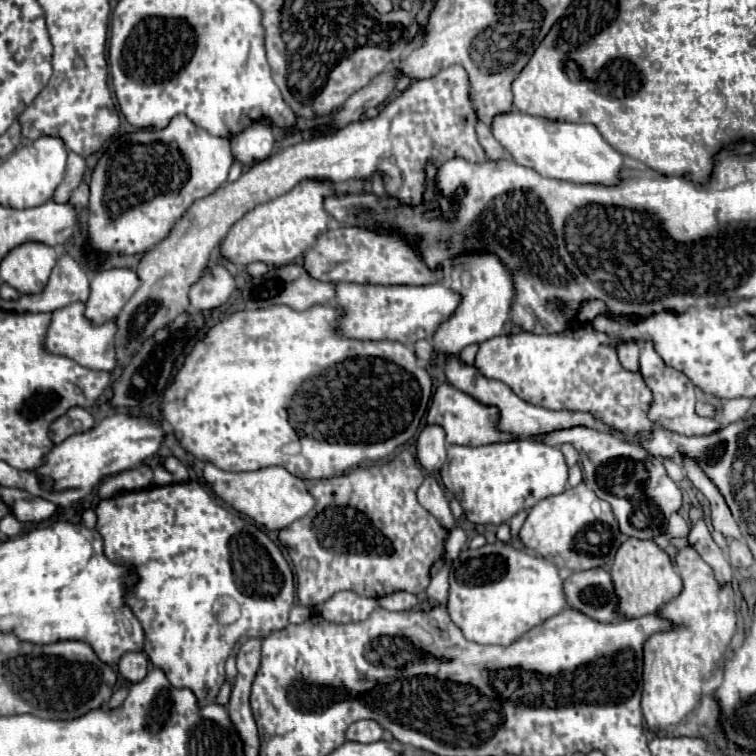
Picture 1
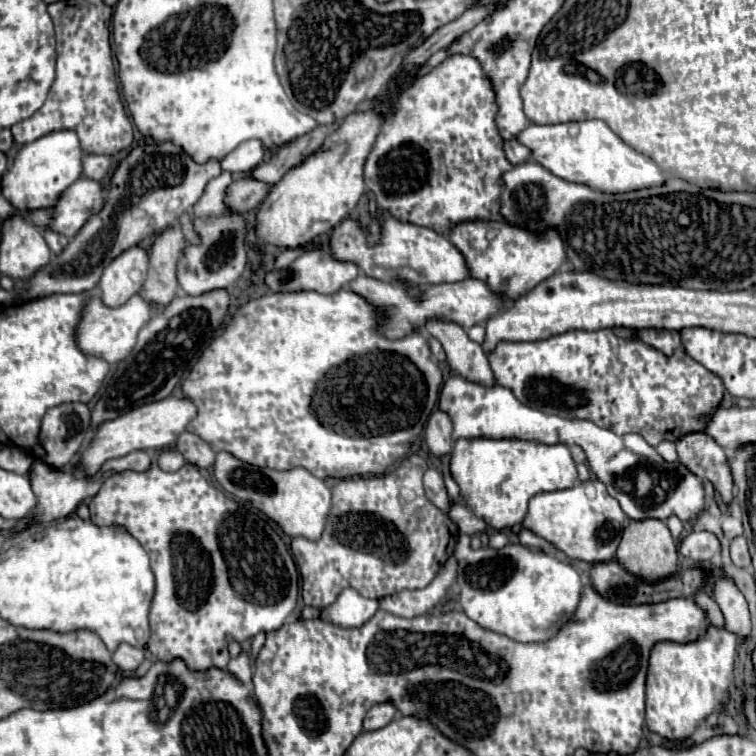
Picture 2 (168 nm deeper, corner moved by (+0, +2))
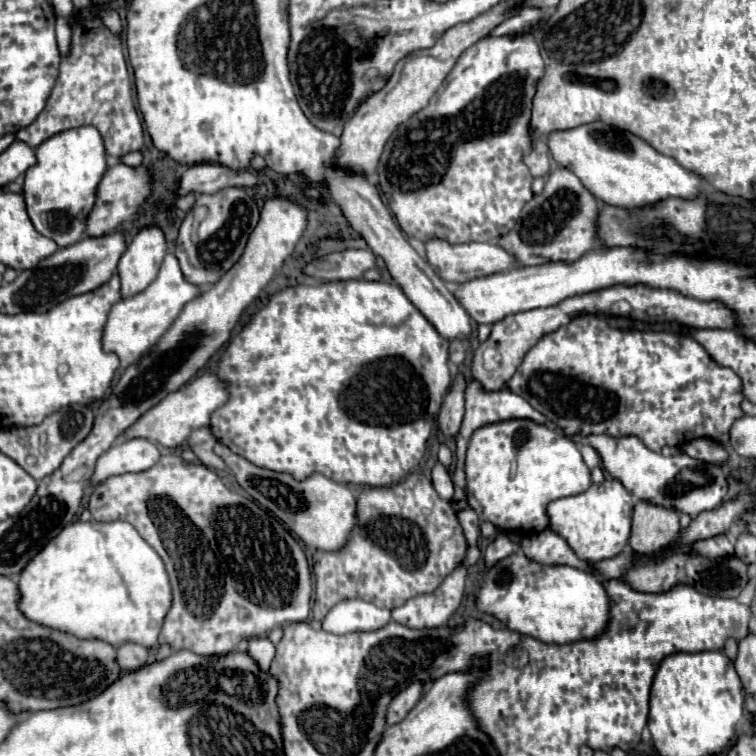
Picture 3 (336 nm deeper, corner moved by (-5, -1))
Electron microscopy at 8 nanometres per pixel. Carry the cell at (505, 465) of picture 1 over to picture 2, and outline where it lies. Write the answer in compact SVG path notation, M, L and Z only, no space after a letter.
M459 439L455 441L453 453L451 453L451 475L459 483L463 501L471 507L475 517L487 521L493 529L509 529L515 523L521 523L527 515L527 503L533 495L543 491L557 491L557 489L569 489L577 485L577 467L571 459L571 451L567 445L545 445L545 443L533 443L523 439Z

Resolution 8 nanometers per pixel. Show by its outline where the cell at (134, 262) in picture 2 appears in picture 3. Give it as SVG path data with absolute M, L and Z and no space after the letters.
M144 228L128 244L118 262L120 292L124 298L144 292L144 288L156 278L162 258L166 254L166 240L160 228Z

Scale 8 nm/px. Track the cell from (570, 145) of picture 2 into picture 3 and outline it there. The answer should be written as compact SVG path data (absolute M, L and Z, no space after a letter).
M592 122L572 130L556 130L548 134L548 150L558 166L574 172L584 188L604 204L636 208L668 196L692 198L700 186L700 178L684 170L676 160L656 152L638 136L616 130L604 122Z

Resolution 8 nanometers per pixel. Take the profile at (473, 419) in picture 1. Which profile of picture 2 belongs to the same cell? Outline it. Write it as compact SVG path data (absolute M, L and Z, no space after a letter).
M453 375L445 381L439 409L449 413L453 421L453 439L461 437L517 437L539 441L547 445L579 445L595 477L605 483L607 493L613 495L629 519L667 519L677 515L681 521L695 519L705 509L705 489L703 481L695 477L679 461L667 463L655 447L651 447L643 437L635 433L615 435L609 429L597 427L593 421L581 419L563 419L559 415L547 415L543 411L523 405L507 387L501 385L481 385Z

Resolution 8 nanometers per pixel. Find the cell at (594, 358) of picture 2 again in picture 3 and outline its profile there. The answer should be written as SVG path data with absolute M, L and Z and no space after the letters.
M578 316L576 320L572 320L572 324L544 336L538 340L536 346L532 346L528 350L528 354L524 356L522 364L518 366L516 374L506 382L506 386L516 392L518 396L524 396L524 400L528 400L528 404L532 404L532 408L536 408L538 412L542 412L554 426L558 426L562 432L566 434L600 434L600 432L608 432L612 436L628 436L634 434L638 436L650 450L660 452L662 446L680 446L684 442L690 442L694 438L714 438L720 444L728 444L728 430L732 426L732 422L742 414L740 410L740 402L742 402L742 384L740 378L730 370L730 368L720 368L716 366L716 362L706 354L706 350L690 336L686 334L668 334L668 332L638 332L638 330L630 330L630 332L622 332L616 328L610 328L606 324L604 318L598 316Z

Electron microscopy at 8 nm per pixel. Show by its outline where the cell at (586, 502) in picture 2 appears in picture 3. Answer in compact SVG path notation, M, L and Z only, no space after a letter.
M608 478L602 484L592 484L582 494L550 502L546 506L546 514L550 520L548 528L560 534L578 558L596 564L600 560L608 560L624 552L630 536L630 522L636 502L638 500L634 496L628 496L628 492L624 492L624 486L618 480Z

